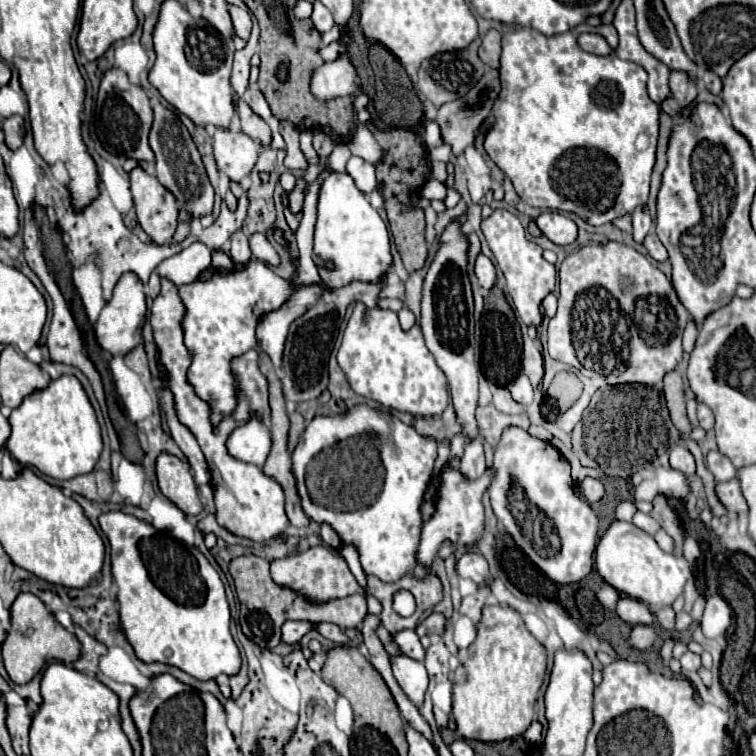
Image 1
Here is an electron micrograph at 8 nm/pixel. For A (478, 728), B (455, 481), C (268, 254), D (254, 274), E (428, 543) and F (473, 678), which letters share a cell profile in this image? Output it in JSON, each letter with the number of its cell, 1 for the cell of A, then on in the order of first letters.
{"A":1,"B":2,"C":3,"D":4,"E":2,"F":1}

